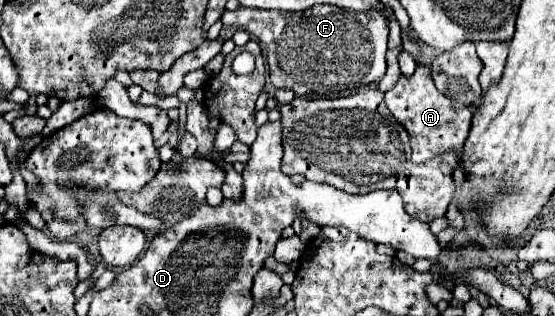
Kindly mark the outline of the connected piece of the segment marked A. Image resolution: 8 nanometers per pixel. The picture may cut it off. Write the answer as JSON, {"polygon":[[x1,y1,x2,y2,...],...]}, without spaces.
{"polygon":[[416,67,412,77,400,77,400,81,384,93,384,102,390,113,400,121,410,136,412,159,416,163,424,163,426,159,436,157,436,153,444,153,444,149,456,149,462,155,464,141,468,137,472,111,466,105,452,107,448,97,444,97,434,85,430,77,430,67]]}

